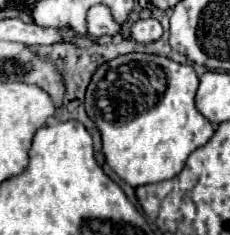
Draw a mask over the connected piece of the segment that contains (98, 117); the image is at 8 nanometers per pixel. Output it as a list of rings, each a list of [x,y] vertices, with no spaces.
[[[128,53],[94,71],[84,107],[102,135],[106,163],[120,179],[132,187],[172,179],[188,155],[214,135],[214,125],[194,105],[196,89],[198,75],[192,65],[180,65],[160,55]]]

